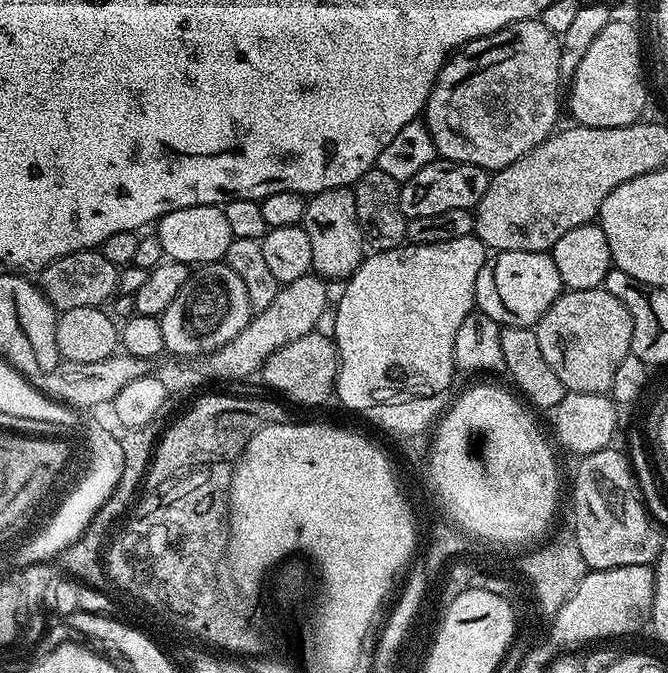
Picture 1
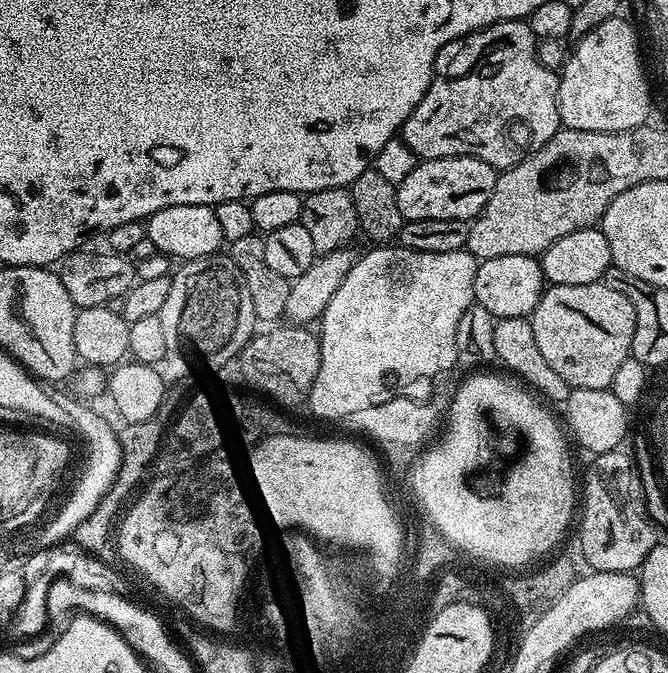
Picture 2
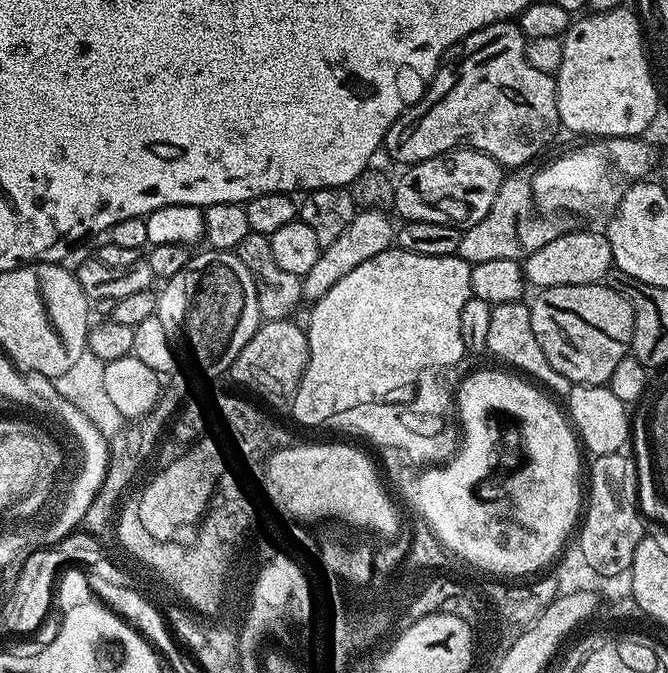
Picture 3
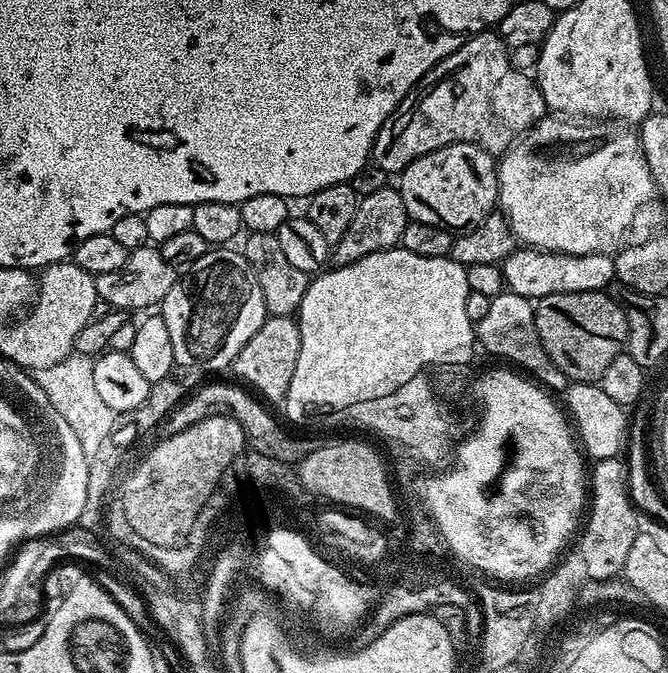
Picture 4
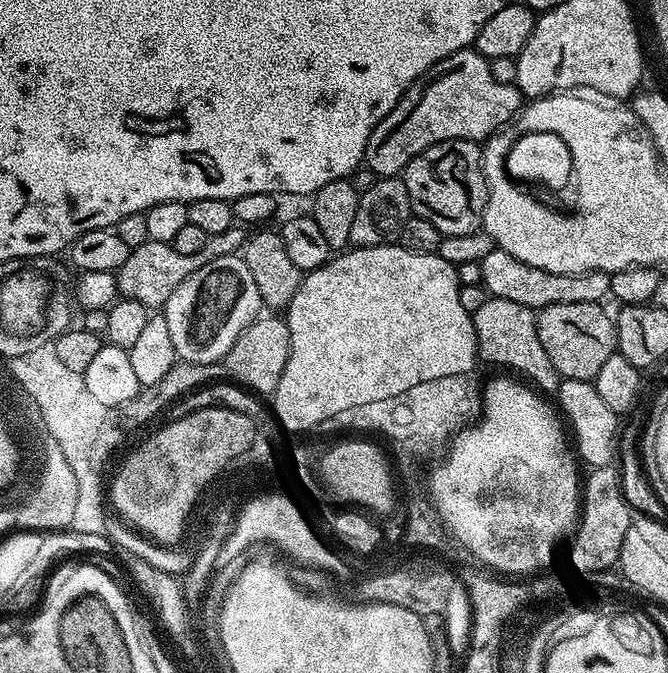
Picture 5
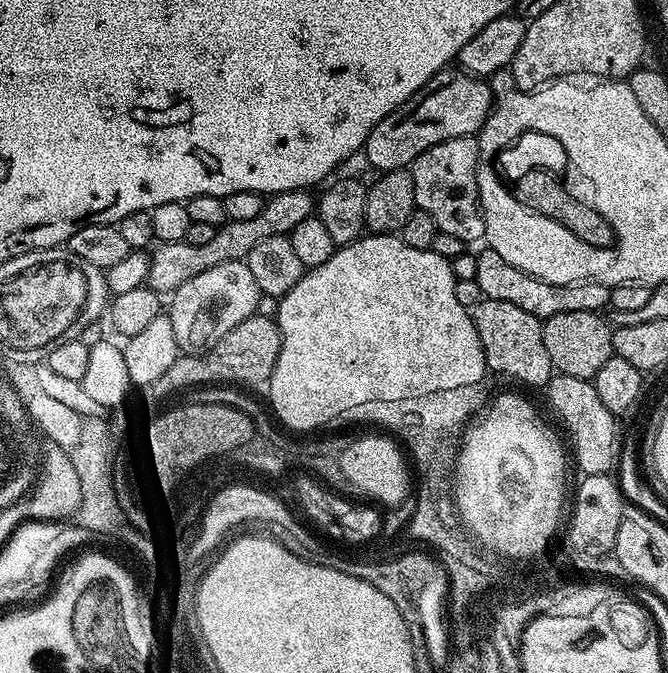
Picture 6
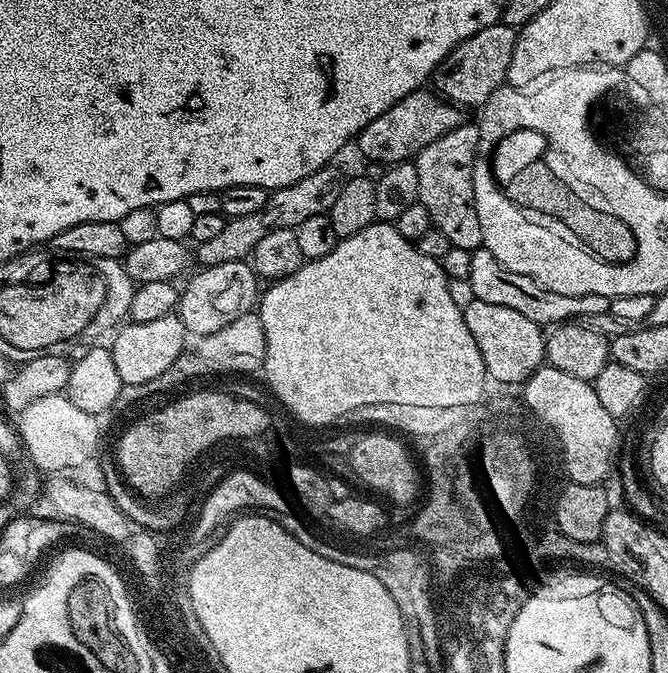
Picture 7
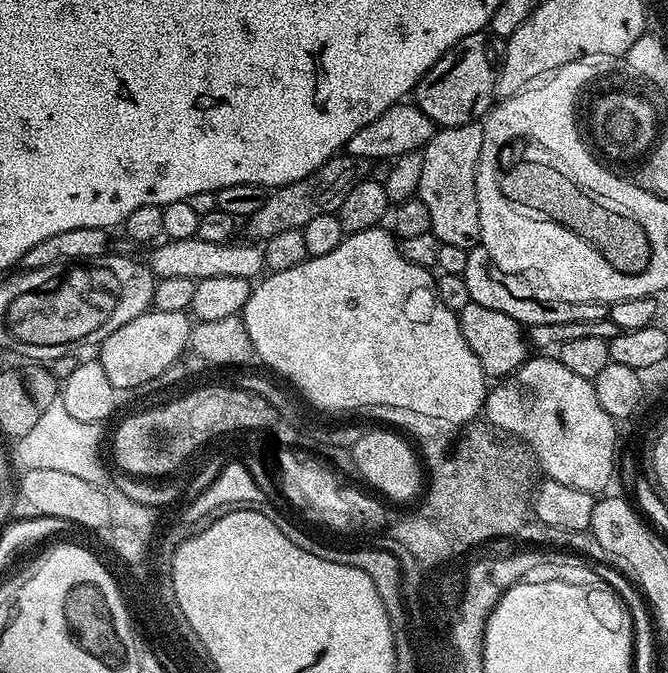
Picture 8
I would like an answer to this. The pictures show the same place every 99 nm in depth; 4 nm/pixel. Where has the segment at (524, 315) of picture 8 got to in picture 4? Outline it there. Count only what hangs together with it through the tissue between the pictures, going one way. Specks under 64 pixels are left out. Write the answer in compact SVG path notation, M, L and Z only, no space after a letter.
M517 247L502 262L504 286L507 291L522 294L522 298L533 302L550 294L578 294L579 292L603 292L616 280L616 262L611 255L566 254L565 252L543 252L540 248Z

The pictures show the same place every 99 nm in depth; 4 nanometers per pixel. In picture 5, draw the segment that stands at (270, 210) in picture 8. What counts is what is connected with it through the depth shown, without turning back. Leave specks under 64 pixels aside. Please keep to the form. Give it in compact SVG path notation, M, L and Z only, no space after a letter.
M233 226L222 234L210 236L206 246L202 246L202 250L198 250L198 254L178 254L178 250L174 250L172 243L154 242L148 239L146 242L142 242L142 246L131 249L126 262L122 262L122 266L114 273L117 293L123 299L142 302L149 310L163 309L170 294L174 294L174 290L178 290L178 286L182 286L182 282L186 282L186 278L190 278L190 274L194 274L194 270L206 266L206 262L210 262L214 258L237 255L243 249L245 239L245 229Z

